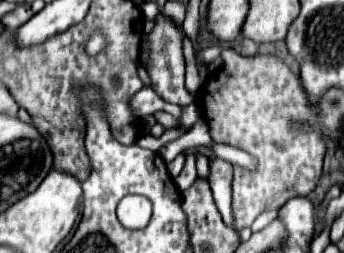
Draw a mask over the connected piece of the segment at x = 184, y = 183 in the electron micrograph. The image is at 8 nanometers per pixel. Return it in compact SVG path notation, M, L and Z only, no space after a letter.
M191 153L189 157L187 157L187 161L185 161L185 167L183 167L183 171L174 178L175 187L179 189L179 191L185 191L187 187L191 187L191 183L197 179L197 169L195 169L195 155Z

